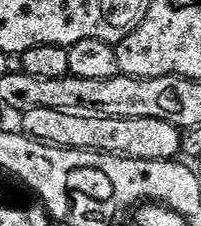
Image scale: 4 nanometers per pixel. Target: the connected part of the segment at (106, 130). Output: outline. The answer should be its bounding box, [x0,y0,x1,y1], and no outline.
[19,107,182,161]

